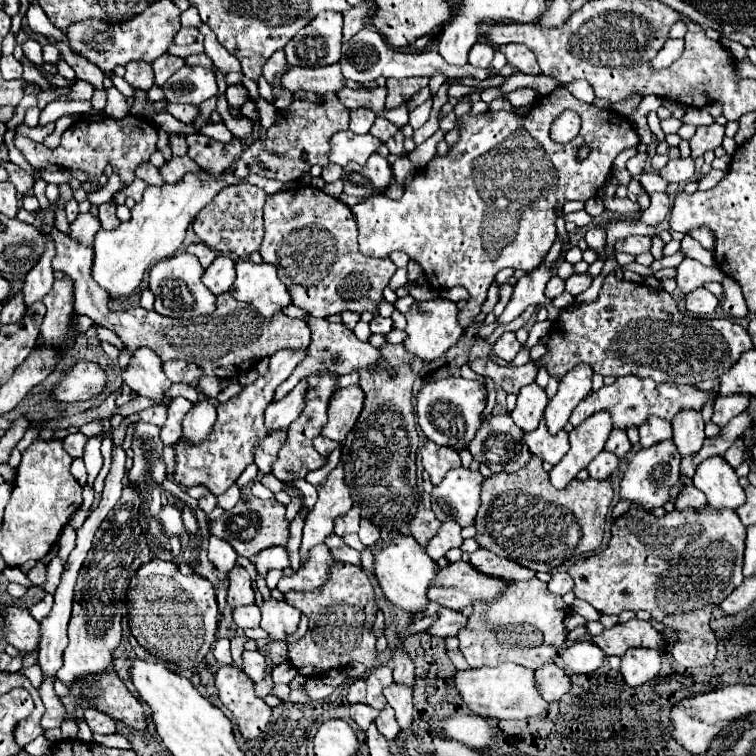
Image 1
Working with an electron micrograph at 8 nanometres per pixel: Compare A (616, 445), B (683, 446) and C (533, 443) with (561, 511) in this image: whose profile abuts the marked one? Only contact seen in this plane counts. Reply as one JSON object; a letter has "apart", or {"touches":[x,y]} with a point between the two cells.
{"A":"apart","B":"apart","C":{"touches":[538,455]}}

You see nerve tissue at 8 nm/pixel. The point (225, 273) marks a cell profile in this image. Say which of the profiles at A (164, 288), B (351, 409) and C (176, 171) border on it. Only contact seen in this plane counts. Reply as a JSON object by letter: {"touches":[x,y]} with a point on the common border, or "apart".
{"A":{"touches":[205,284]},"B":"apart","C":"apart"}

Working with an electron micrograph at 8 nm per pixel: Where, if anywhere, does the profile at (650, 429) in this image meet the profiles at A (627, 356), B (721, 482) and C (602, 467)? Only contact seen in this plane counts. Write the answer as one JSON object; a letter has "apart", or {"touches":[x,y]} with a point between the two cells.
{"A":"apart","B":"apart","C":"apart"}

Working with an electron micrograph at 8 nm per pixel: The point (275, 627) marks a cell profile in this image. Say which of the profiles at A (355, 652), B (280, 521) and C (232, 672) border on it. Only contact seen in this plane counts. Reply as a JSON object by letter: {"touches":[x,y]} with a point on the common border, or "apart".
{"A":{"touches":[292,606]},"B":"apart","C":"apart"}

